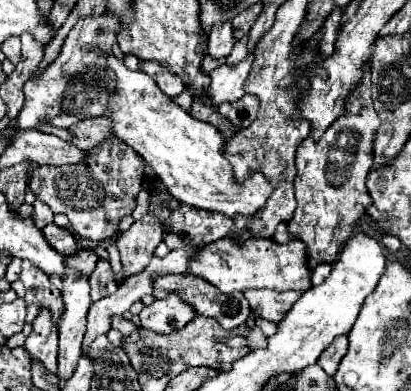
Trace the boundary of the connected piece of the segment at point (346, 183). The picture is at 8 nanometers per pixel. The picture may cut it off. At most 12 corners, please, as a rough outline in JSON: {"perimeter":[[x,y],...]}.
{"perimeter":[[371,66],[295,154],[289,232],[333,264],[371,204]]}

